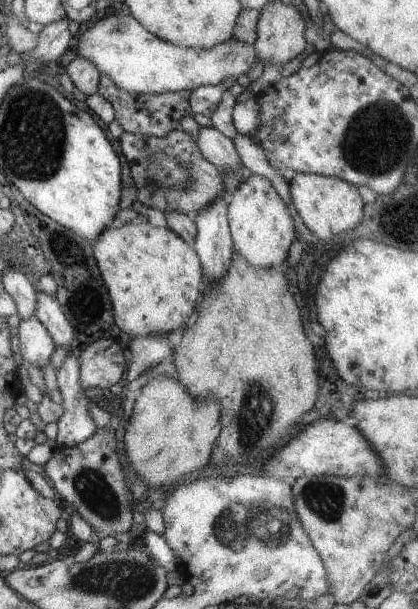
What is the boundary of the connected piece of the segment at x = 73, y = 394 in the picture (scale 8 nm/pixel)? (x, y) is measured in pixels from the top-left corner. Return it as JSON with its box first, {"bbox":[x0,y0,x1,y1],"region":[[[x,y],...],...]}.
{"bbox":[57,352,97,448],"region":[[[70,352],[57,369],[59,392],[63,398],[64,413],[57,420],[58,448],[73,447],[96,432],[97,426],[88,413],[91,402],[80,384],[80,363],[78,354]]]}

